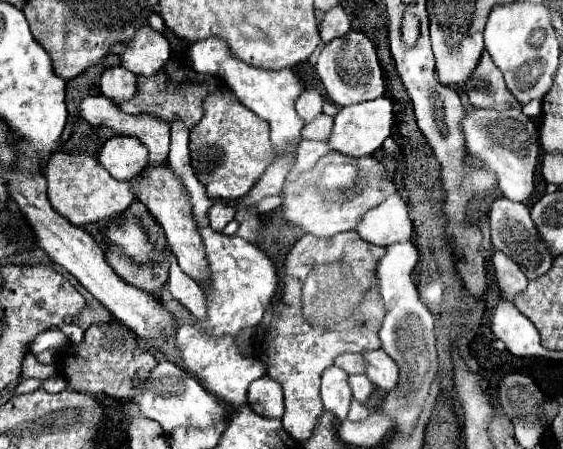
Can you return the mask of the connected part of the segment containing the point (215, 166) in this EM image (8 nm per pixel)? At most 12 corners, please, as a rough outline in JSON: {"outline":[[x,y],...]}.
{"outline":[[212,91],[190,131],[210,199],[236,201],[280,155],[268,123]]}

